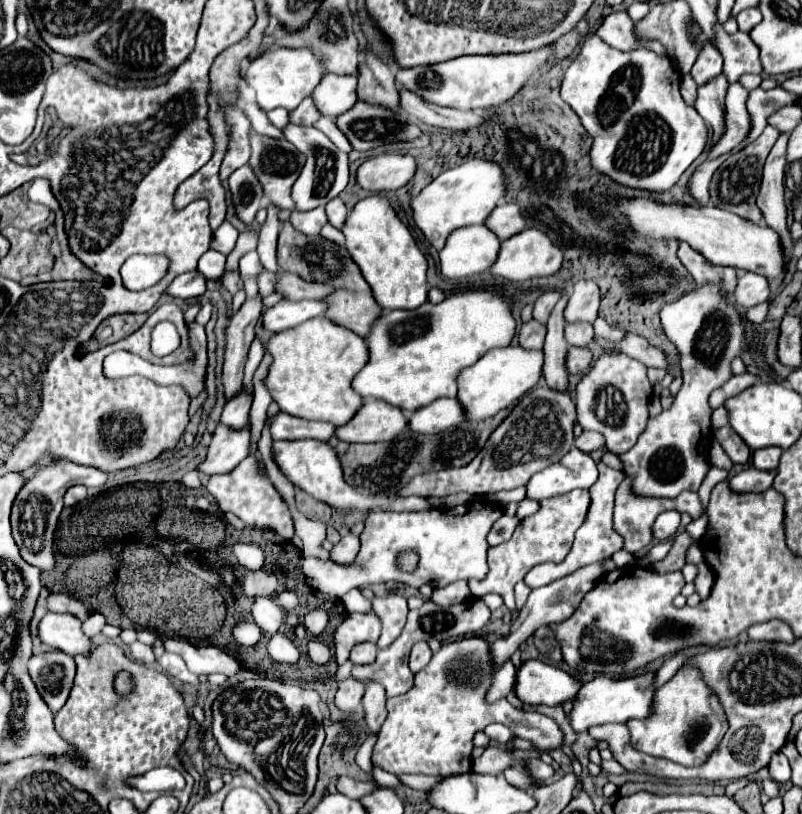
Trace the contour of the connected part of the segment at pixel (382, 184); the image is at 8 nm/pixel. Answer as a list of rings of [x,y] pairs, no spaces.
[[[383,154],[365,160],[357,170],[357,182],[371,192],[391,192],[407,186],[417,170],[413,156]]]

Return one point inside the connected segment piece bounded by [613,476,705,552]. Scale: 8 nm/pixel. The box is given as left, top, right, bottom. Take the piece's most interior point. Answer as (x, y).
(634, 515)

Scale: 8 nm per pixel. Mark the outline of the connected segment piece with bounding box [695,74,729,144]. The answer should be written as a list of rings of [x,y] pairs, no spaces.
[[[719,74],[717,78],[705,82],[705,86],[699,86],[699,90],[697,90],[695,110],[699,112],[699,116],[707,122],[707,126],[713,132],[711,144],[715,144],[725,130],[723,112],[725,112],[727,86],[729,86],[729,82],[727,82],[725,74]]]

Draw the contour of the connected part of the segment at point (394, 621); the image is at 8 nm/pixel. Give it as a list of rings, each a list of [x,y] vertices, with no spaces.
[[[399,594],[375,596],[373,612],[381,618],[381,638],[377,640],[377,646],[387,648],[401,634],[401,628],[405,626],[407,600]]]

